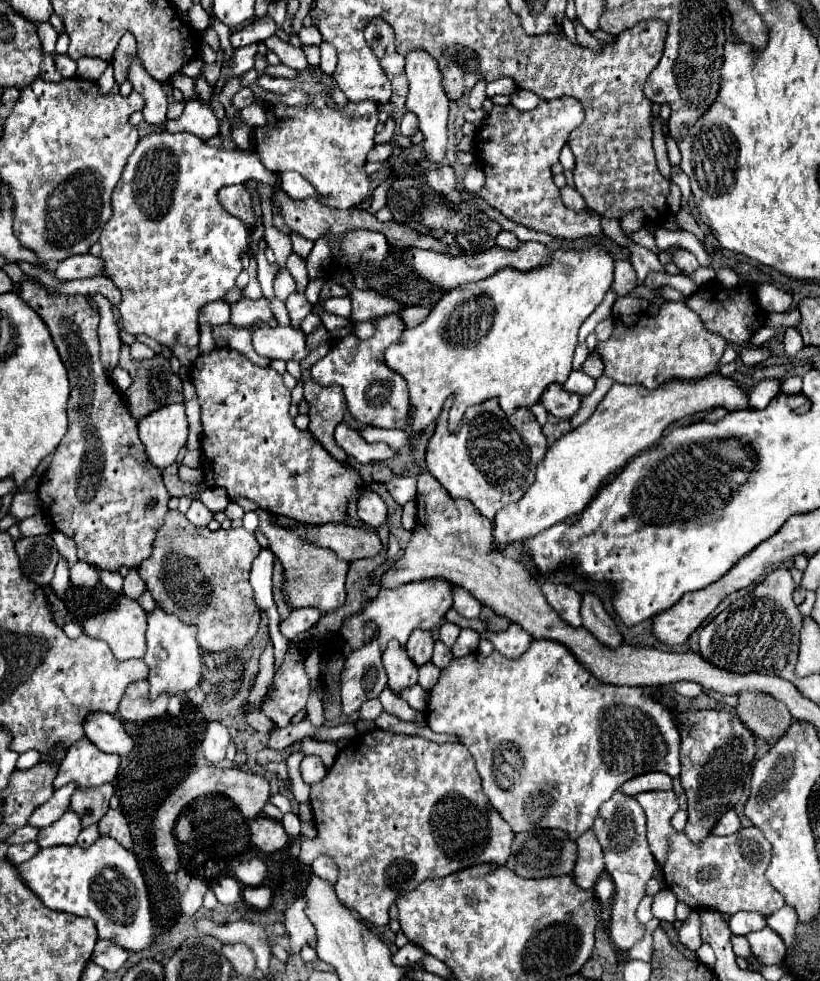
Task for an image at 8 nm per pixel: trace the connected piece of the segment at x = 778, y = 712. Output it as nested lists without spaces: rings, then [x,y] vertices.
[[[763,692],[739,694],[737,714],[741,722],[745,722],[745,726],[749,726],[749,730],[763,740],[781,738],[793,722],[787,706]]]

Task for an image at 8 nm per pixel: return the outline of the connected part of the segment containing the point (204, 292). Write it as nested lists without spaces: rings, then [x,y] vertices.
[[[165,130],[161,132],[153,132],[145,138],[139,140],[137,148],[133,150],[133,154],[127,158],[127,164],[123,168],[123,176],[119,180],[119,184],[115,186],[115,192],[113,192],[113,198],[111,198],[111,204],[113,204],[113,216],[111,220],[105,224],[103,232],[101,232],[101,260],[103,260],[103,276],[111,278],[115,282],[115,286],[121,290],[123,294],[123,302],[119,304],[119,312],[123,316],[123,324],[125,324],[125,330],[129,334],[147,334],[151,336],[153,340],[157,340],[159,344],[163,346],[173,346],[173,344],[183,344],[183,346],[197,346],[199,344],[199,324],[197,324],[197,316],[199,316],[199,310],[207,304],[207,302],[213,302],[213,300],[223,300],[225,292],[231,290],[235,286],[235,278],[239,276],[239,272],[243,270],[243,254],[247,252],[249,248],[249,242],[247,242],[247,228],[243,226],[243,222],[235,216],[231,216],[217,200],[217,192],[219,188],[223,186],[231,186],[231,184],[243,184],[247,180],[263,180],[263,182],[269,182],[273,184],[273,174],[263,166],[263,162],[259,162],[259,154],[257,150],[219,150],[219,148],[213,148],[213,146],[207,146],[201,138],[189,134],[189,132],[179,132],[179,134],[169,134]]]

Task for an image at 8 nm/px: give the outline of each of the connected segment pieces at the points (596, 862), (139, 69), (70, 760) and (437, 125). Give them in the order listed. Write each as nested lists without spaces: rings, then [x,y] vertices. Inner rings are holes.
[[[587,830],[577,840],[577,862],[571,876],[575,884],[579,884],[579,888],[595,896],[595,884],[603,868],[605,868],[605,862],[603,862],[601,844],[597,842],[597,836],[593,834],[593,830]]]
[[[135,58],[129,68],[129,82],[133,84],[133,90],[145,98],[145,108],[143,108],[145,122],[149,126],[161,128],[163,122],[167,120],[167,92],[163,90],[161,82],[157,82],[145,72],[139,58]]]
[[[81,738],[67,750],[53,780],[53,786],[61,788],[73,782],[77,784],[77,788],[95,788],[113,782],[117,770],[119,770],[119,756],[105,754],[87,738]]]
[[[413,50],[405,56],[405,72],[409,80],[409,96],[407,96],[407,110],[413,112],[419,120],[419,130],[423,132],[423,148],[425,158],[429,162],[441,164],[445,150],[447,150],[447,114],[449,114],[449,98],[441,86],[441,72],[433,56],[423,50]]]

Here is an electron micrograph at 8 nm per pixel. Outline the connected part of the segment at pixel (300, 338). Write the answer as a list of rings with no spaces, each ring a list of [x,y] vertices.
[[[277,326],[277,328],[259,328],[253,332],[253,346],[257,354],[279,358],[279,360],[297,360],[301,362],[309,350],[307,350],[307,336],[293,328],[293,326]]]

